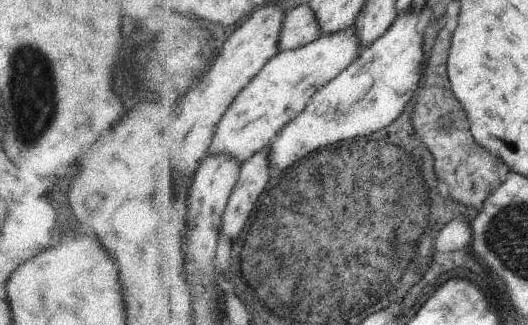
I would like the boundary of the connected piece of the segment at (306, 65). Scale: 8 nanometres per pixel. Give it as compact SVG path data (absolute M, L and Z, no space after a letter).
M352 26L342 32L324 35L304 48L282 51L282 54L266 64L266 68L246 86L246 90L242 90L238 100L232 104L216 132L210 155L230 154L232 158L246 163L258 152L278 142L292 120L300 118L300 114L308 110L308 104L316 92L340 78L342 72L362 58L367 48L362 46L356 26Z

